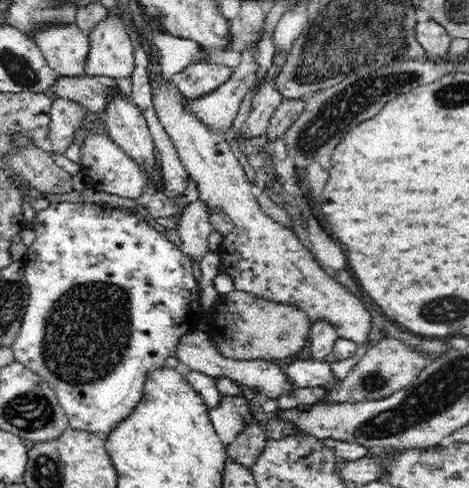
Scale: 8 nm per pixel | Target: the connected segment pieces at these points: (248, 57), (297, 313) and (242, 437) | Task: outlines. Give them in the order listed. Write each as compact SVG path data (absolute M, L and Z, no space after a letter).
M252 48L242 53L240 63L232 70L232 76L230 76L226 82L220 84L220 86L196 98L184 97L188 113L194 114L196 118L200 118L199 121L203 122L208 129L225 135L232 126L232 122L234 122L238 110L240 110L240 104L242 104L246 92L248 92L248 90L254 86L256 80L258 80L256 70L258 70L259 66L256 63L256 51L257 49Z
M233 290L218 296L208 315L208 335L218 351L230 359L280 360L306 346L311 326L306 312L290 303L274 303L249 292Z
M258 423L246 425L242 432L227 447L228 459L239 462L241 465L251 470L256 457L264 450L267 436L263 427Z

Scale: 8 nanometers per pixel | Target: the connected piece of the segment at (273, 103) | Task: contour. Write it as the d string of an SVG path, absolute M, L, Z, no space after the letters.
M275 79L264 82L252 98L251 110L240 132L243 140L264 137L270 117L282 101L280 91L275 87Z

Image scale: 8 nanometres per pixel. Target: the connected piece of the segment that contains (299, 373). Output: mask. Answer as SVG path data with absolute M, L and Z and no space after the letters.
M298 359L287 366L284 371L286 377L294 388L316 388L320 386L326 391L338 386L339 380L334 377L334 372L328 361L318 359Z

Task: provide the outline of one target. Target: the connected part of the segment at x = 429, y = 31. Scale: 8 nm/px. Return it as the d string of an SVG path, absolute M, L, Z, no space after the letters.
M431 18L417 23L415 33L416 39L427 51L427 60L443 61L452 40L445 27Z

